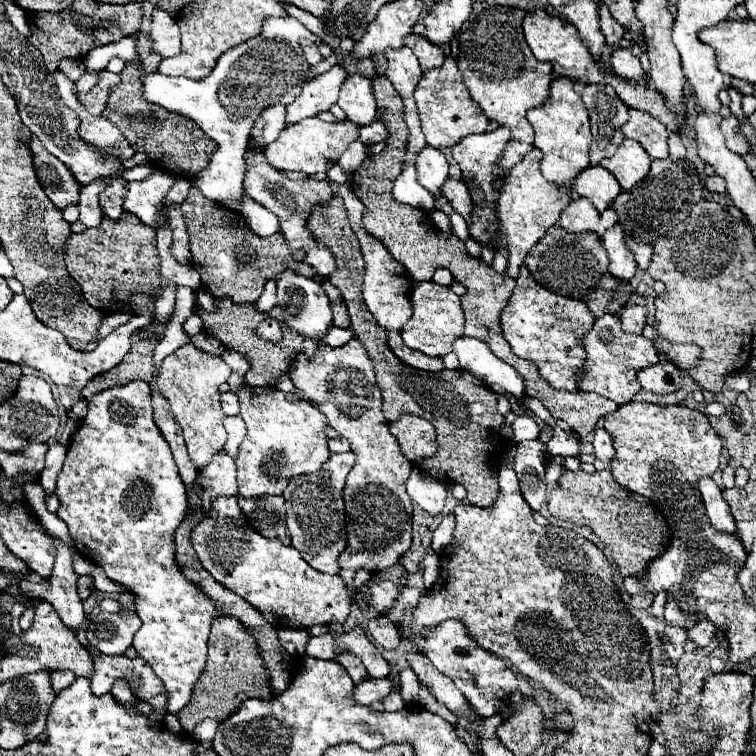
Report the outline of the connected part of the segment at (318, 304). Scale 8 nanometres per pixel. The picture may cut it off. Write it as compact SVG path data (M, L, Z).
M286 268L278 280L278 296L278 304L284 310L284 320L292 330L314 340L322 340L328 334L328 328L332 326L332 306L324 294L324 288L316 280L306 278L292 268Z

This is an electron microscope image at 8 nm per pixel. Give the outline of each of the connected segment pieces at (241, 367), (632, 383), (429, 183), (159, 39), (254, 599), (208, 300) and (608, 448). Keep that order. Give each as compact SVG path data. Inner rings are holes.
M224 350L222 358L226 360L226 364L228 364L232 370L236 370L236 372L240 372L240 374L246 374L246 372L248 372L248 360L246 360L242 354L238 354L238 352L234 352L234 350Z
M616 314L596 318L592 330L582 336L582 346L586 350L586 362L582 366L586 372L580 370L578 390L600 394L614 400L618 406L628 404L632 396L642 390L636 374L648 366L654 366L660 360L652 342L648 342L640 334L626 334L620 328L620 318Z
M426 146L418 154L418 182L434 196L442 192L442 184L448 178L448 160L442 150Z
M156 8L152 12L150 36L152 36L152 48L164 58L176 56L180 52L180 30L172 14L166 14L164 10Z
M222 496L212 502L212 510L204 512L204 520L192 530L192 546L214 580L252 604L276 630L330 622L344 624L350 614L352 598L346 592L344 580L314 570L296 548L254 532L234 496Z
M200 288L200 290L196 292L196 302L198 302L200 308L204 308L204 310L208 310L208 312L214 310L214 298L212 298L212 294L206 292L204 288Z
M596 428L594 432L594 454L602 462L610 462L614 458L614 446L612 446L612 436L604 428Z

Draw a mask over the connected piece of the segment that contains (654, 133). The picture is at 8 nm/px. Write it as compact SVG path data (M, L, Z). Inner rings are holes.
M630 110L628 122L622 126L626 138L636 140L652 158L668 158L668 130L646 112Z

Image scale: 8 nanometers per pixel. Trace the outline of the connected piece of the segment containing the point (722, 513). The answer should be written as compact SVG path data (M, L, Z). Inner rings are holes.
M700 478L698 490L702 494L702 500L706 506L706 516L710 518L710 524L720 532L736 534L736 524L734 524L730 506L724 500L722 490L716 486L716 482L712 478Z

